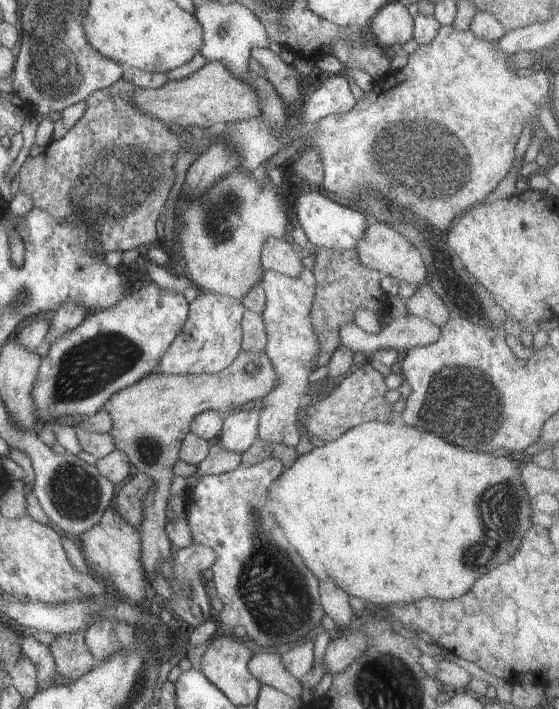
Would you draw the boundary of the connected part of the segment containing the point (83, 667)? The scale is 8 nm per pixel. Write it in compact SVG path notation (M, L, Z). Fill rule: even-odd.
M82 631L57 635L49 645L56 670L68 681L75 681L91 671L99 662L92 656Z

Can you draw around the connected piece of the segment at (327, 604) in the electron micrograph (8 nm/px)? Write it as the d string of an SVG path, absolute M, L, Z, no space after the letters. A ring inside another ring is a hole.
M327 580L319 583L319 597L325 614L328 614L338 627L351 627L356 616L350 607L349 594L338 588L334 582Z

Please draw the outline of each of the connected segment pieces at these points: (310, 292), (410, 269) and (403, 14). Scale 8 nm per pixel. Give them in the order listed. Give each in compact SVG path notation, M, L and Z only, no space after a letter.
M303 267L300 277L289 277L281 275L274 271L264 271L262 284L265 288L265 309L261 312L265 324L266 332L266 346L265 353L271 360L274 370L277 374L277 385L259 401L259 425L257 438L272 444L283 444L286 446L296 446L302 436L296 425L298 421L299 411L308 396L310 374L317 368L318 355L321 351L321 344L319 343L318 333L315 332L311 323L310 311L315 297L316 279L313 270Z
M372 221L365 228L362 238L355 246L359 261L369 269L376 269L384 276L394 277L399 282L404 281L416 286L428 283L428 269L423 254L417 243L411 243L395 228L384 221Z
M400 1L387 2L368 22L368 34L380 45L403 45L413 38L413 18Z

